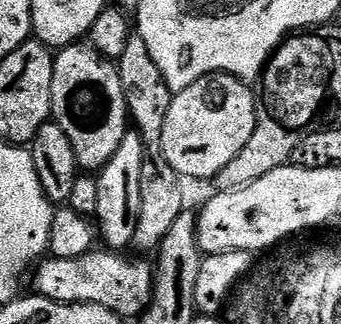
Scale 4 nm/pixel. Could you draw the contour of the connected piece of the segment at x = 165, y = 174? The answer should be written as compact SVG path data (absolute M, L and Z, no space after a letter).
M130 33L127 40L127 52L123 52L123 56L116 63L116 68L119 72L119 80L123 84L123 96L129 109L132 125L135 127L136 133L141 135L141 141L145 144L148 157L152 159L146 161L143 168L143 208L139 216L139 224L135 228L132 249L137 252L145 252L141 250L153 252L160 246L163 236L167 236L167 232L171 232L171 224L175 224L175 220L179 220L179 216L186 209L185 190L181 187L183 179L180 174L175 172L175 168L171 168L171 164L167 164L167 160L161 157L163 124L167 120L167 112L171 108L174 91L169 89L167 80L163 80L163 72L159 72L159 64L155 64L155 60L151 60L151 52L147 52L147 44L141 38L140 33Z

